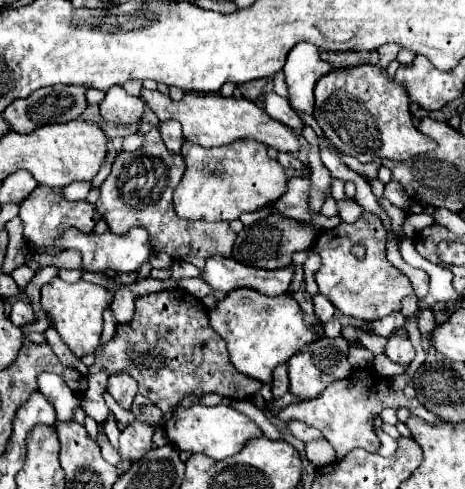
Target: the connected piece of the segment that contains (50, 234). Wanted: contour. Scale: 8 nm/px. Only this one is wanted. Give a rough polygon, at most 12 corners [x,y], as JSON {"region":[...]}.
{"region":[[38,187],[20,219],[24,237],[52,251],[68,227],[84,233],[100,221],[88,201]]}

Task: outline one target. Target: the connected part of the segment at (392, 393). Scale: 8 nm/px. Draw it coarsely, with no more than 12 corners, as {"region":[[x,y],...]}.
{"region":[[372,367],[290,403],[282,421],[320,429],[338,459],[380,447],[374,417],[384,407],[440,423],[412,385],[396,391]]}

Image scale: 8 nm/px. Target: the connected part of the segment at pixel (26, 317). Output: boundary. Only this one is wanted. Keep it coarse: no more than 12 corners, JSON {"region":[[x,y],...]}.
{"region":[[28,301],[12,305],[10,319],[14,325],[24,327],[36,321]]}

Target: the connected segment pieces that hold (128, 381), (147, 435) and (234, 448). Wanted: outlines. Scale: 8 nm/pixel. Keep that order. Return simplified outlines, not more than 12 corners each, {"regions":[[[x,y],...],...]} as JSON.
{"regions":[[[128,373],[108,377],[108,393],[124,409],[130,409],[138,391]],[[130,423],[120,433],[120,457],[138,461],[152,449],[157,427]],[[230,405],[176,407],[168,441],[212,459],[236,455],[260,427]]]}

